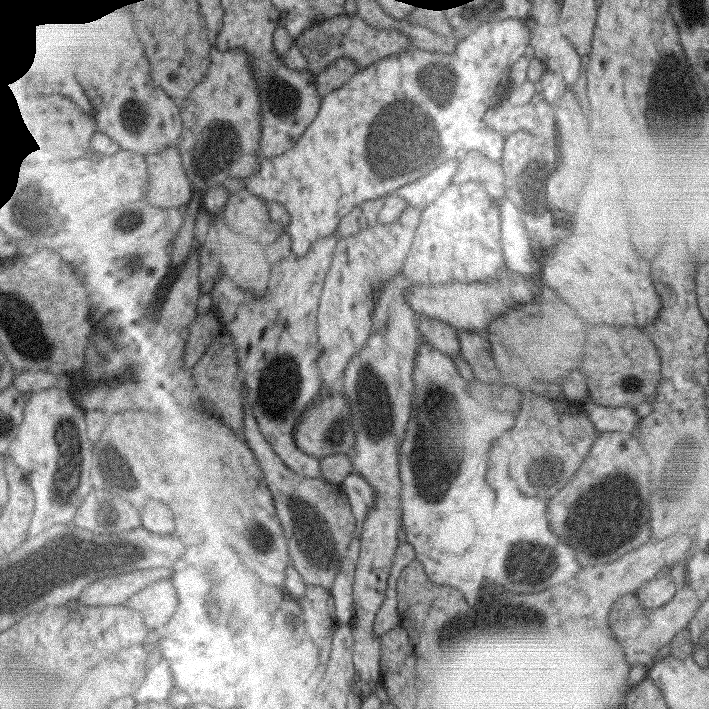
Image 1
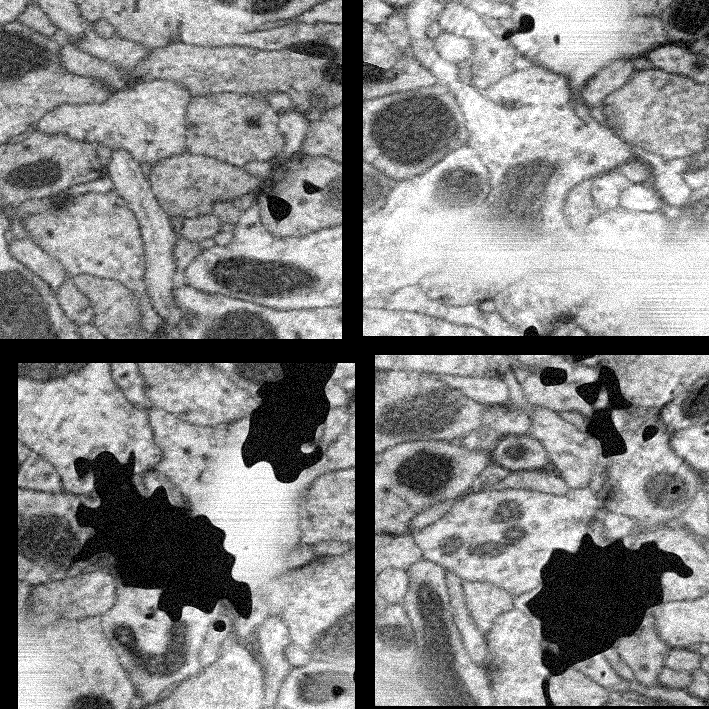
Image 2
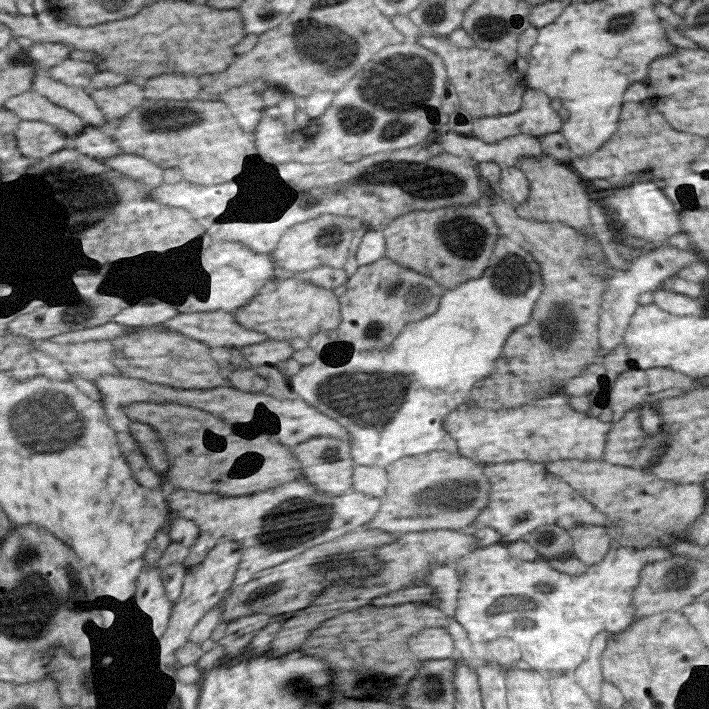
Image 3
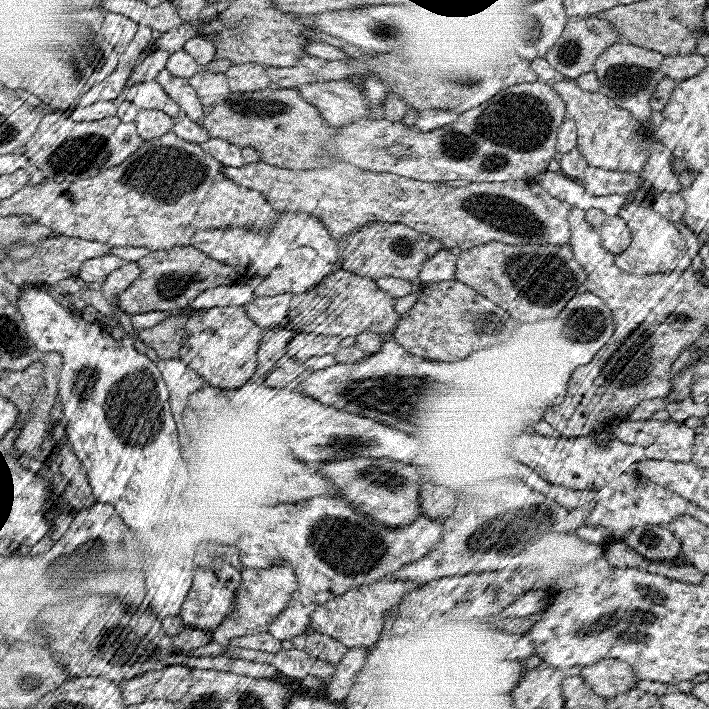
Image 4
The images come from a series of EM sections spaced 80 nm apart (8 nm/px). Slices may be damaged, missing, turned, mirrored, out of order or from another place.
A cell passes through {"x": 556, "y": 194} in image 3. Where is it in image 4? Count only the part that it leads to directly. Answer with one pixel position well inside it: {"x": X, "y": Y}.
{"x": 657, "y": 247}

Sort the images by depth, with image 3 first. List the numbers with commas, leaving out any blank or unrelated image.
3, 4, 1, 2

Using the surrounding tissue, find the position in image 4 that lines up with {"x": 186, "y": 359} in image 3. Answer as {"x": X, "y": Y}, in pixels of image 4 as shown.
{"x": 237, "y": 349}

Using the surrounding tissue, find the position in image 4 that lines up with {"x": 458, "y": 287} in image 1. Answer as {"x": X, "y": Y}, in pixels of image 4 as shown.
{"x": 258, "y": 342}

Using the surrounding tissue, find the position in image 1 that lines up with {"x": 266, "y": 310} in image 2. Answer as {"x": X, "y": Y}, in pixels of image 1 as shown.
{"x": 402, "y": 439}

